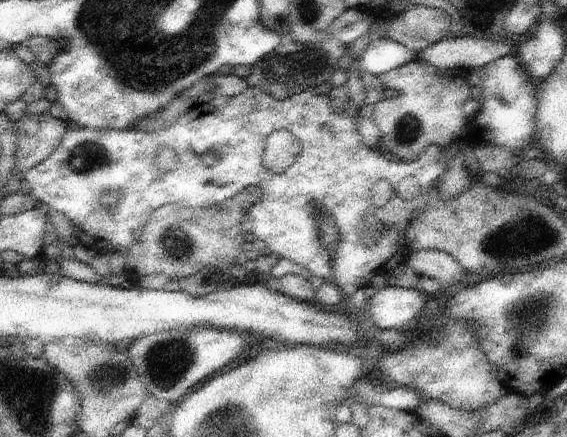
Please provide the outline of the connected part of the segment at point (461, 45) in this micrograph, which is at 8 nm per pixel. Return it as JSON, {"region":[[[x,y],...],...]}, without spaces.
{"region":[[[504,34],[500,40],[478,39],[459,35],[437,41],[434,45],[417,51],[417,57],[438,69],[465,68],[482,66],[512,53],[510,36]]]}

